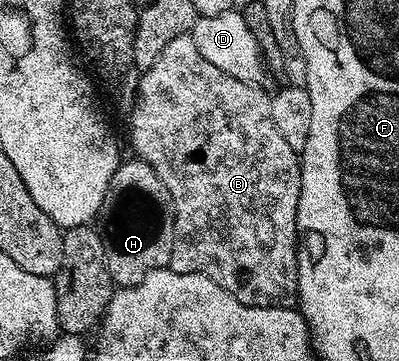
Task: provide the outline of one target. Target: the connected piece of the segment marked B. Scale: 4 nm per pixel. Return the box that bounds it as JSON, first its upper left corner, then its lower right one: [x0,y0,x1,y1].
[128,35,302,307]

